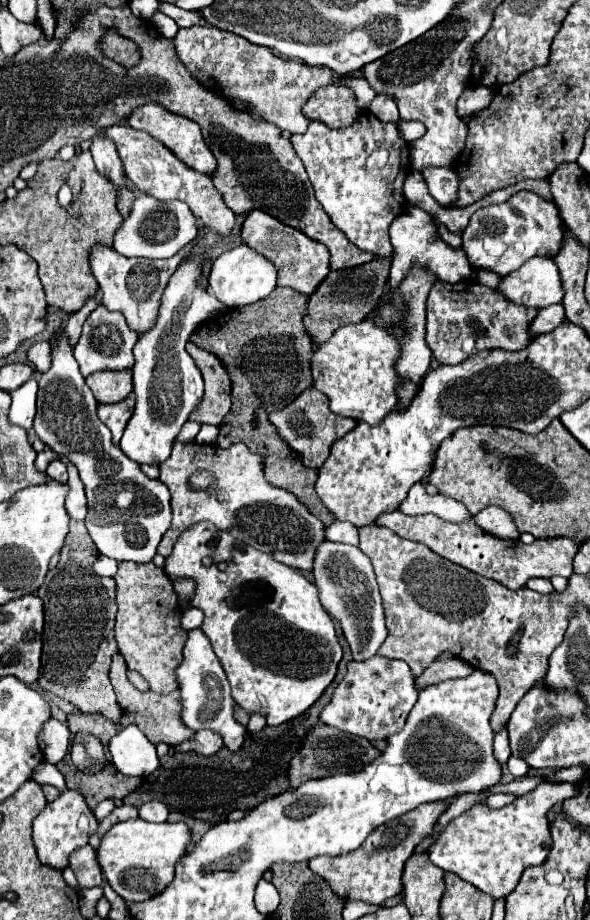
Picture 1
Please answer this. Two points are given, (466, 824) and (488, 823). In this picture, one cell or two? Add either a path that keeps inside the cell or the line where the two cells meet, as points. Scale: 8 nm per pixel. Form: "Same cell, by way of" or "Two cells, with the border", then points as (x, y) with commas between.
Same cell, by way of (477, 824)

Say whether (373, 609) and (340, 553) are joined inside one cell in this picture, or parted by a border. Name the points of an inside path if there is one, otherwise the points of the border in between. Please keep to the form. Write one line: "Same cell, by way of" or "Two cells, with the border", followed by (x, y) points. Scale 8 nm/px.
Same cell, by way of (350, 587)

